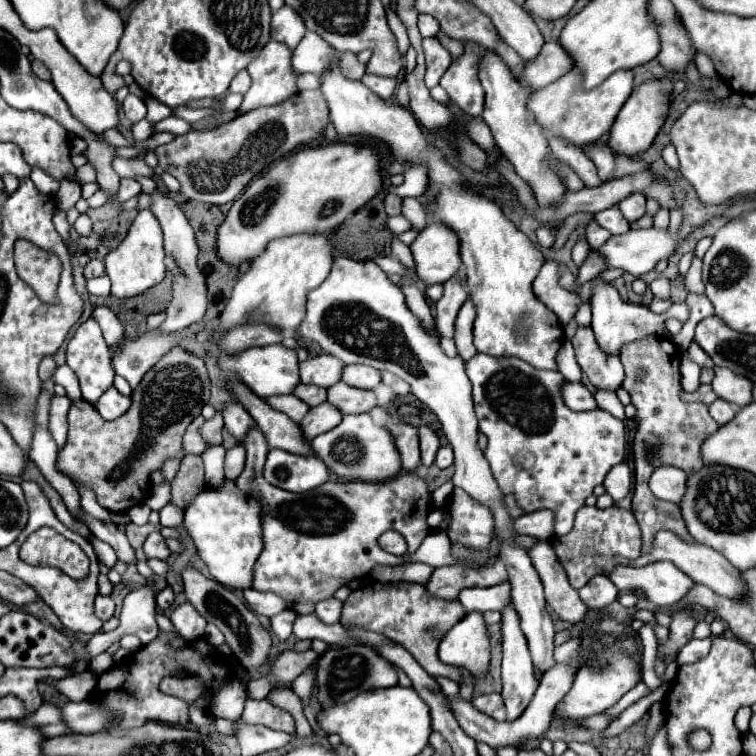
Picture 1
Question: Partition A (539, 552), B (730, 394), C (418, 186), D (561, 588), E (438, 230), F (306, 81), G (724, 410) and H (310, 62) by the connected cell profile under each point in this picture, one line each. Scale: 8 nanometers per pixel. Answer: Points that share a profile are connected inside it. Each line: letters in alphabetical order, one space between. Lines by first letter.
A D
B
C
E
F
G
H

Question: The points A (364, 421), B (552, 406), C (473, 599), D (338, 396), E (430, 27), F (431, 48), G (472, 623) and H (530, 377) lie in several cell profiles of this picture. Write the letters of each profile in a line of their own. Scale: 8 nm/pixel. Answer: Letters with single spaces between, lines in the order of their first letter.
A
B H
C
D
E
F
G

